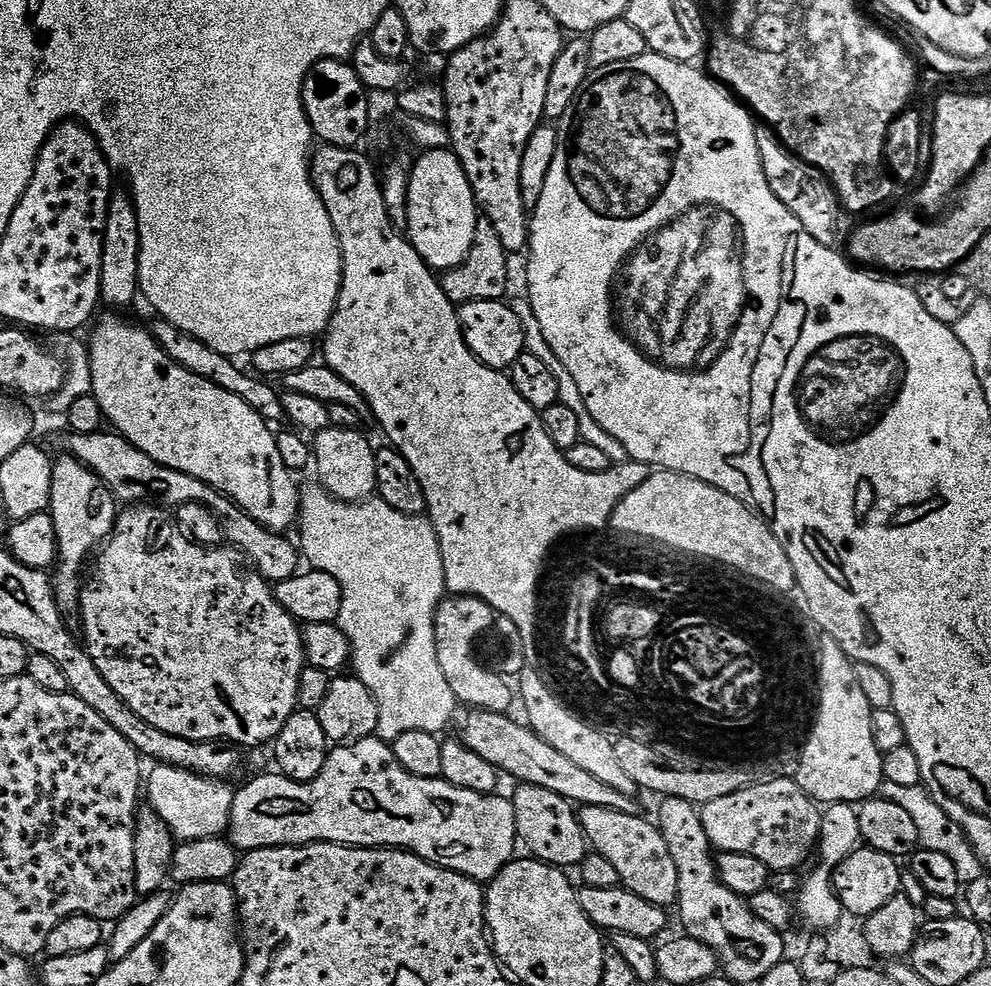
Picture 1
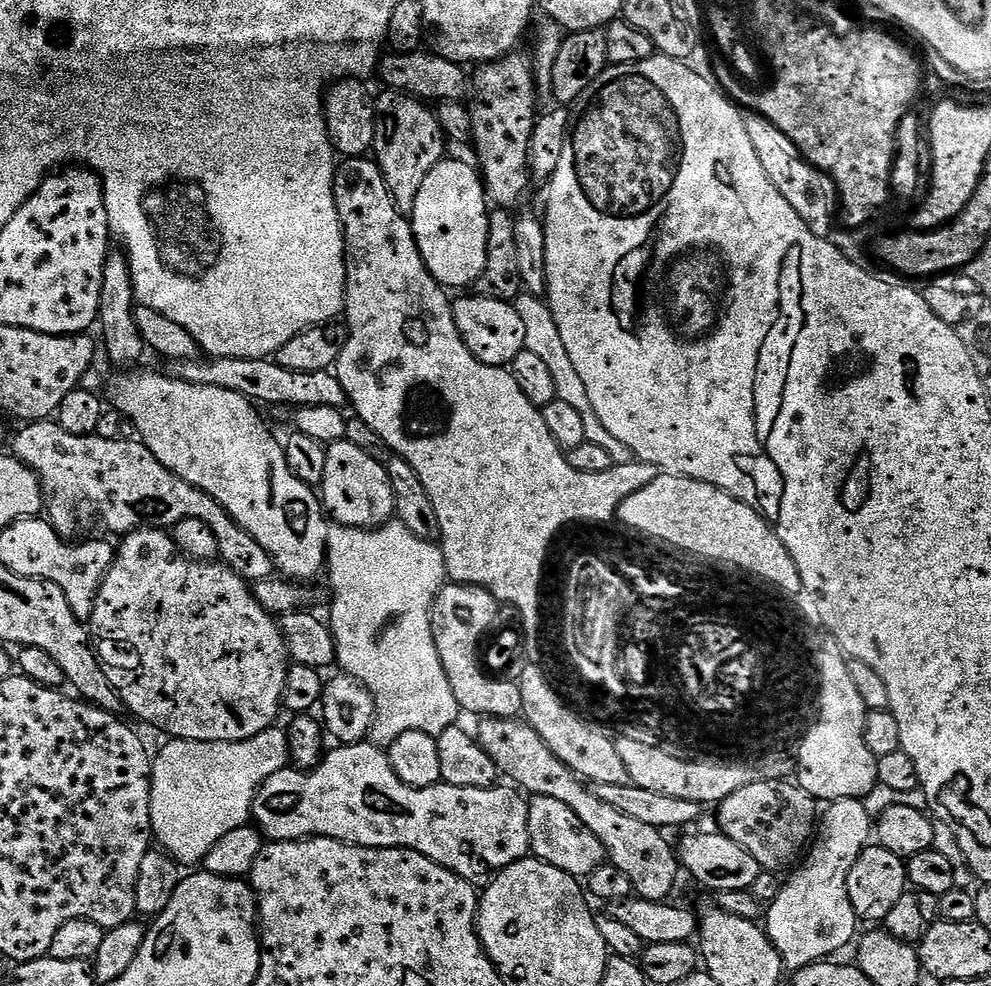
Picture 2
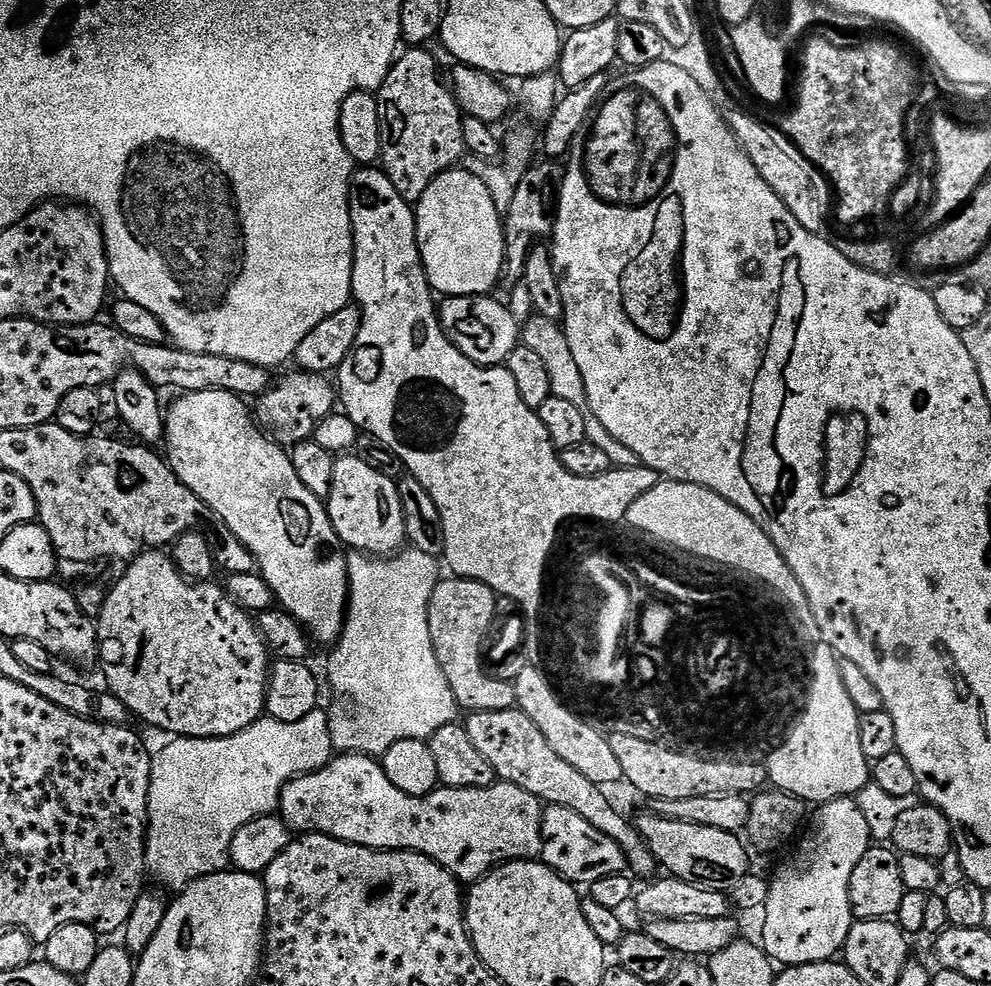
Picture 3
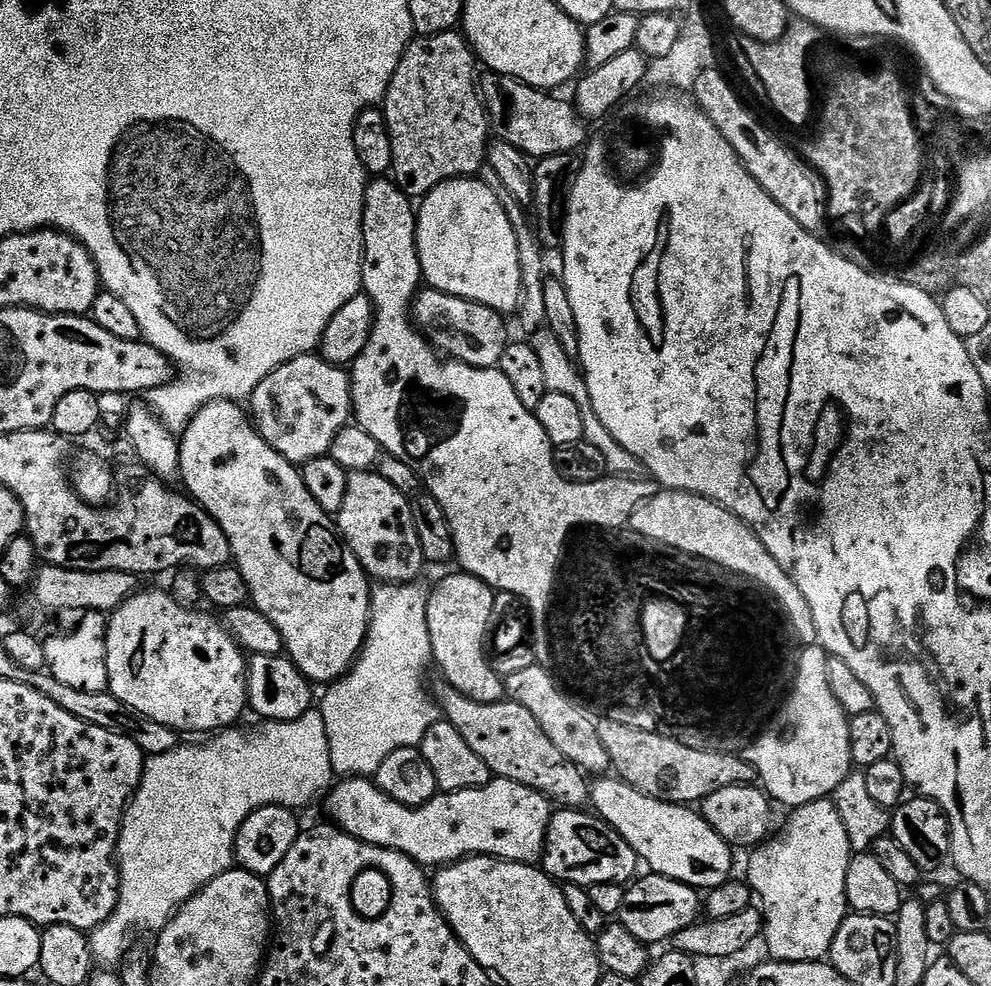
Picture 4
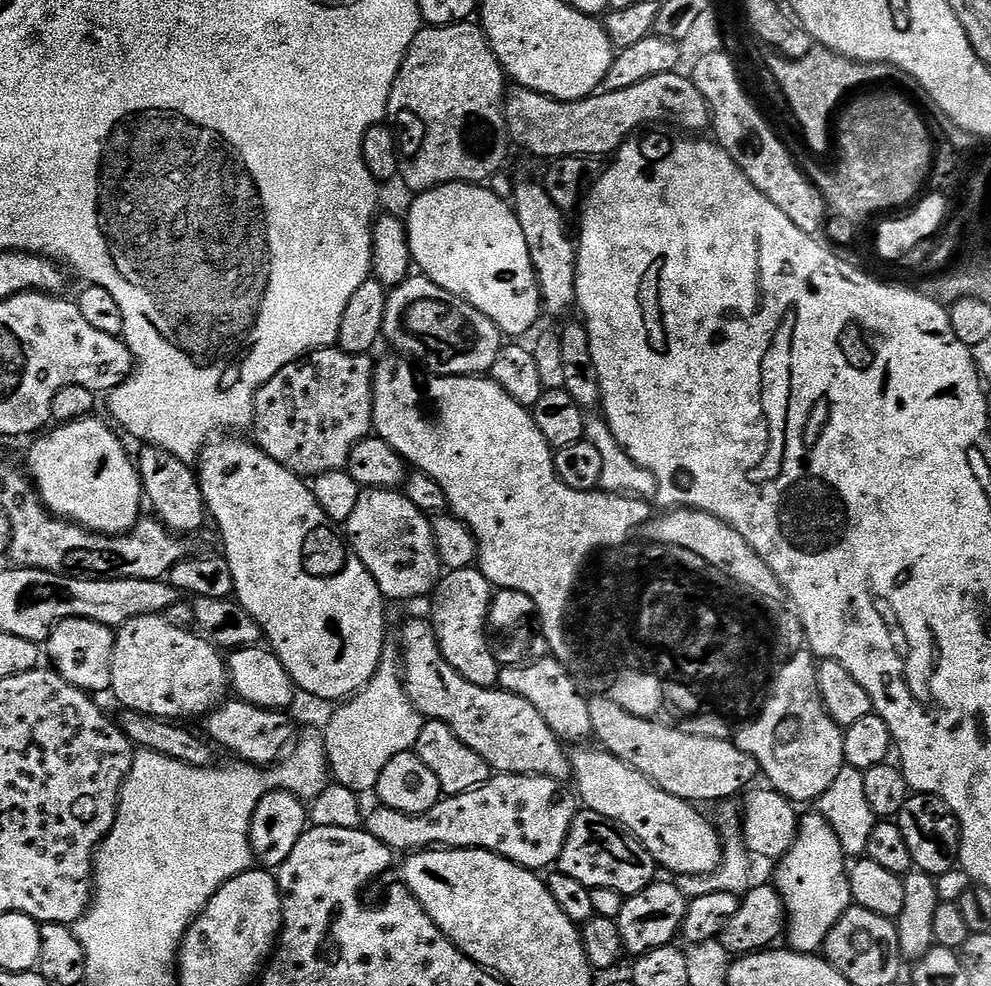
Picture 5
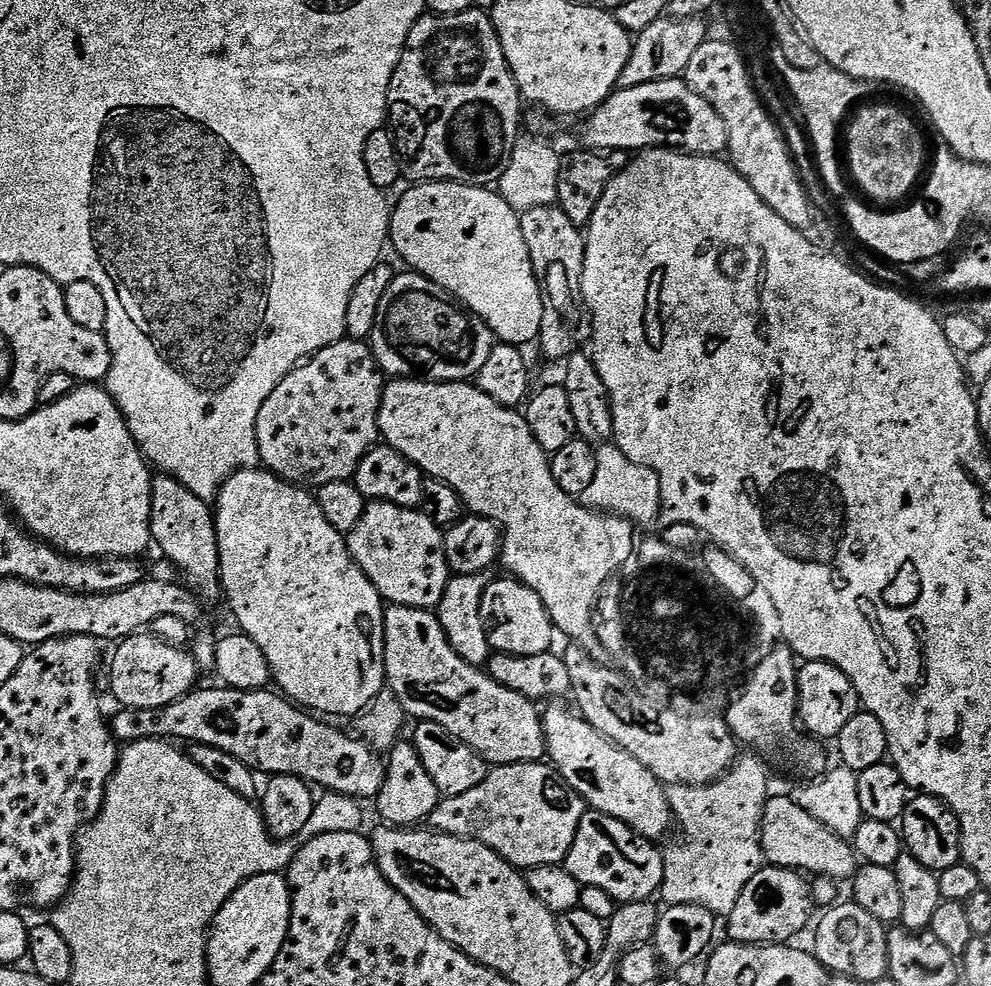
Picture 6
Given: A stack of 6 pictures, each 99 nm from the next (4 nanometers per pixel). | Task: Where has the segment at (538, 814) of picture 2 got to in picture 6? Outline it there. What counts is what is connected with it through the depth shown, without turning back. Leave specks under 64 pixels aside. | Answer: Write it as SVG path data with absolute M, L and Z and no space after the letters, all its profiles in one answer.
M591 810L585 811L578 834L574 834L574 846L570 846L562 866L583 887L598 886L621 905L651 901L664 881L664 854L653 841L630 830L626 822Z

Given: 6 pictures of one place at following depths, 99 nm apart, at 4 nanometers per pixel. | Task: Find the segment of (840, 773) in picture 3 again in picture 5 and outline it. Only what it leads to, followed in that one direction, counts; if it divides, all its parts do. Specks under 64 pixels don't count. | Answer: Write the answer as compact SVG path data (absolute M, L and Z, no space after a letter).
M811 651L804 656L796 656L796 660L792 660L792 664L788 664L788 668L784 668L784 673L779 676L776 692L770 694L770 703L764 710L760 724L752 724L752 728L746 728L744 736L740 736L740 744L744 744L744 748L748 748L748 752L760 756L758 766L763 779L768 779L765 781L771 787L783 794L787 800L800 806L803 806L807 800L819 801L820 796L830 788L834 778L845 766L844 729L835 724L828 711L824 709L816 681L817 667L817 661Z

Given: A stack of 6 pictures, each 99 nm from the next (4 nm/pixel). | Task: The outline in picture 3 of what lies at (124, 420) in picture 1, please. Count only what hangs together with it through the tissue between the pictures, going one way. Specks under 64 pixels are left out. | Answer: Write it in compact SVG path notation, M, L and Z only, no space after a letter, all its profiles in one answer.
M202 390L201 392L186 392L177 395L175 398L177 400L173 402L172 408L170 404L164 418L163 438L163 443L165 445L168 444L166 459L168 465L172 467L173 474L187 488L194 490L194 494L198 494L198 498L202 498L202 502L206 502L206 506L210 506L210 510L214 510L214 514L218 518L222 518L222 522L226 522L226 526L230 526L230 530L234 530L236 537L254 554L258 572L264 577L265 582L269 584L269 588L275 596L275 603L283 611L289 612L299 624L303 624L309 637L317 645L335 645L336 641L340 639L340 635L344 632L344 618L348 611L349 553L346 551L346 545L340 541L334 526L330 522L325 501L318 499L314 494L310 494L310 490L306 490L306 486L302 486L302 478L298 478L298 470L294 470L291 455L281 445L277 444L271 436L262 431L259 423L254 419L253 413L252 416L248 413L248 408L244 405L247 403L241 397L230 394L226 390Z

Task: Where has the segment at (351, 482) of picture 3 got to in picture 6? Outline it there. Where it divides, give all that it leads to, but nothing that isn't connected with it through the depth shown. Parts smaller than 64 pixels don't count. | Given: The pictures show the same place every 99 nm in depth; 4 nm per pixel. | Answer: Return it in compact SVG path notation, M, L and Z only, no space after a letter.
M373 500L365 503L358 526L347 533L346 539L353 560L364 571L366 578L370 578L381 600L407 608L438 608L450 573L444 533L441 525L435 524L427 511Z

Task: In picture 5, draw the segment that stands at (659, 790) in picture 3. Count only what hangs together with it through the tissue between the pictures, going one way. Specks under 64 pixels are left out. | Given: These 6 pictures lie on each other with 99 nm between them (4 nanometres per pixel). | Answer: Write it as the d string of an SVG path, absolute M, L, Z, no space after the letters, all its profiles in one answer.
M593 695L588 700L588 709L593 737L597 741L600 739L599 747L650 778L650 782L666 790L666 794L674 794L674 798L689 802L728 802L736 798L732 796L739 797L745 790L751 789L757 783L756 776L758 780L761 775L758 763L753 763L734 747L658 728L658 723L622 710L617 703L608 700L607 695Z

